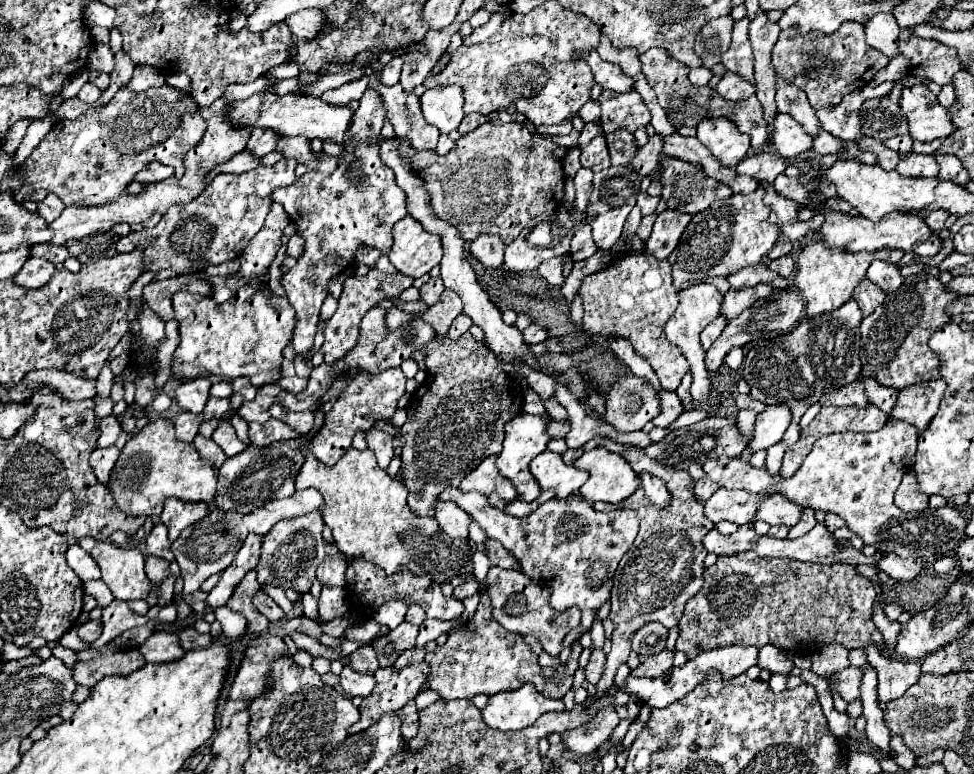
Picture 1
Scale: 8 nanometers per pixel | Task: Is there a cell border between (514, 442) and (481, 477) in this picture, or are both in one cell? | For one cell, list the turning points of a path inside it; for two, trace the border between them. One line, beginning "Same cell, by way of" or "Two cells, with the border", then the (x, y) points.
Two cells, with the border (497, 456), (496, 466), (499, 473), (514, 483), (518, 496)

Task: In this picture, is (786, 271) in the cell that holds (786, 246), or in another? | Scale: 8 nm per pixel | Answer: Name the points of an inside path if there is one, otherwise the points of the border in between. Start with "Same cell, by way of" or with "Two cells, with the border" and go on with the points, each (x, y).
Two cells, with the border (767, 261), (774, 261), (775, 259), (780, 259), (785, 255), (793, 254)

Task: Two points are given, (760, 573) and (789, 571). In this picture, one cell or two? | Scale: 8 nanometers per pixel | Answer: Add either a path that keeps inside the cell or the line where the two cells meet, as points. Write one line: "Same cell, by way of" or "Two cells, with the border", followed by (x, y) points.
Same cell, by way of (775, 576)

